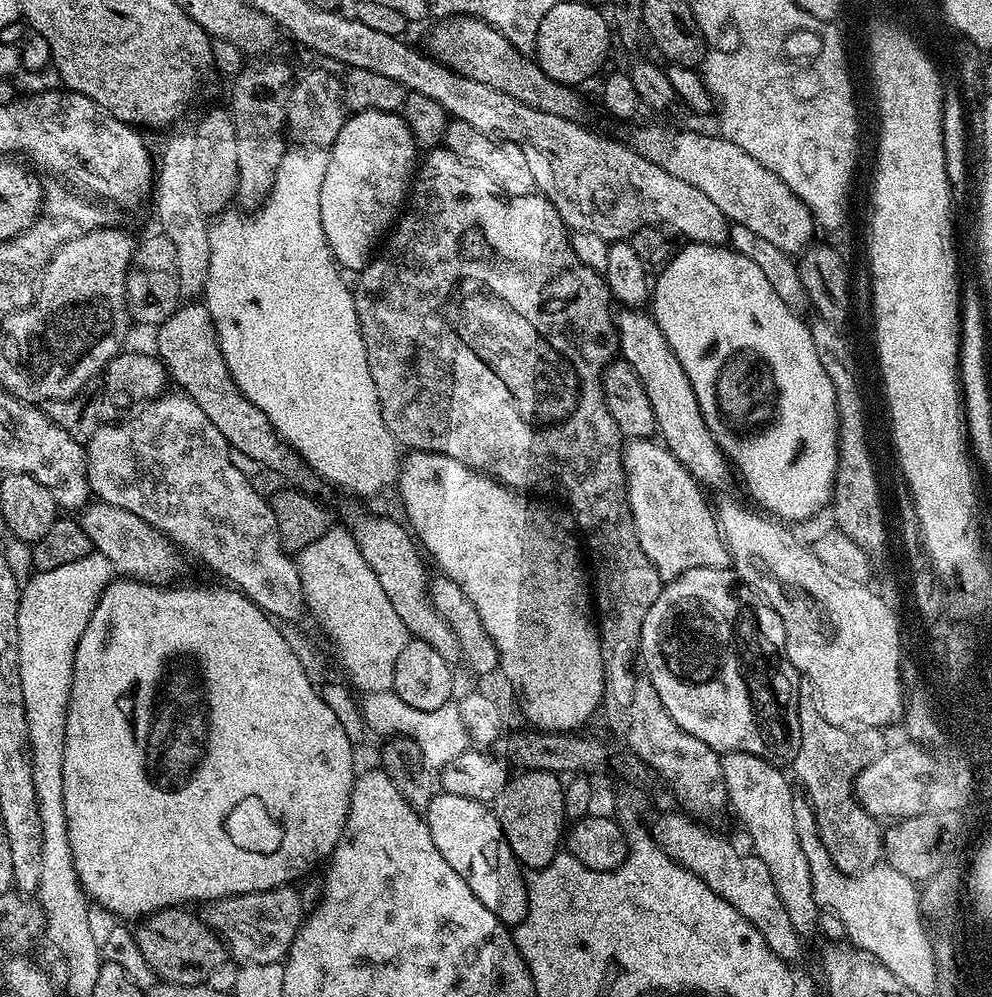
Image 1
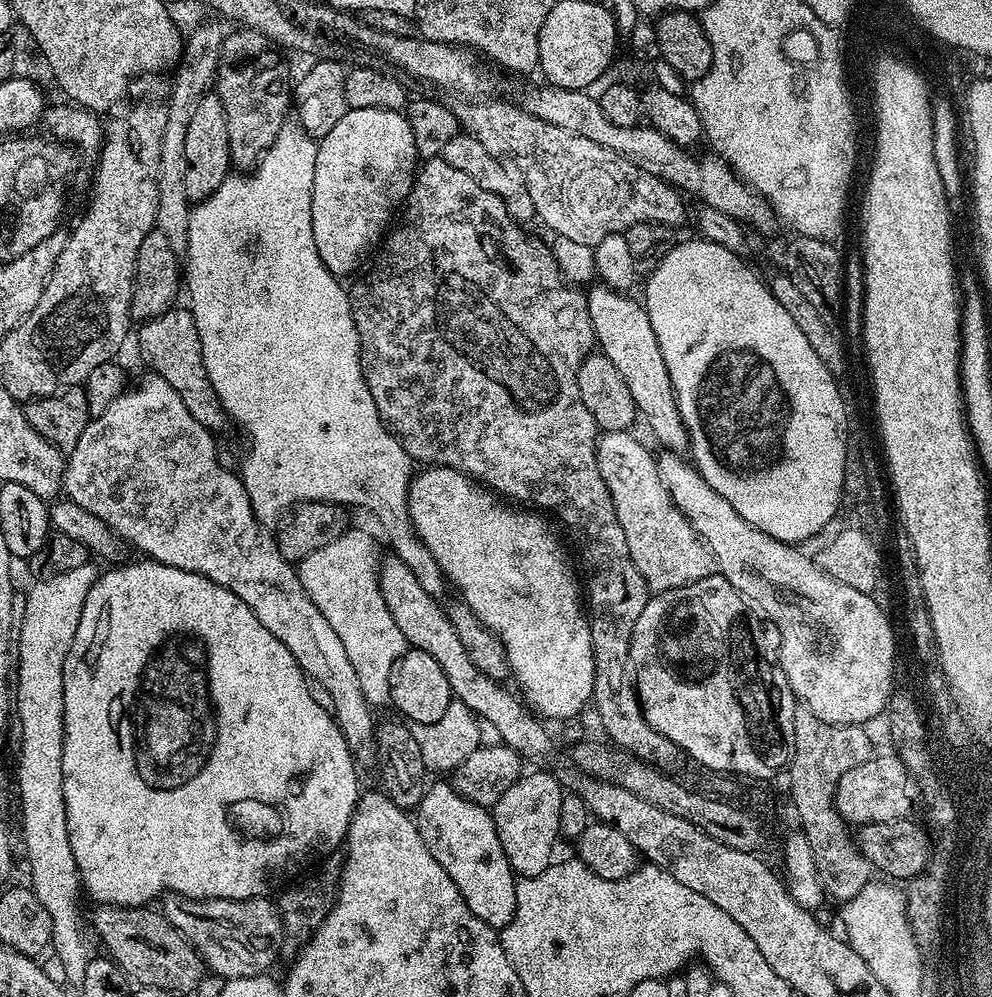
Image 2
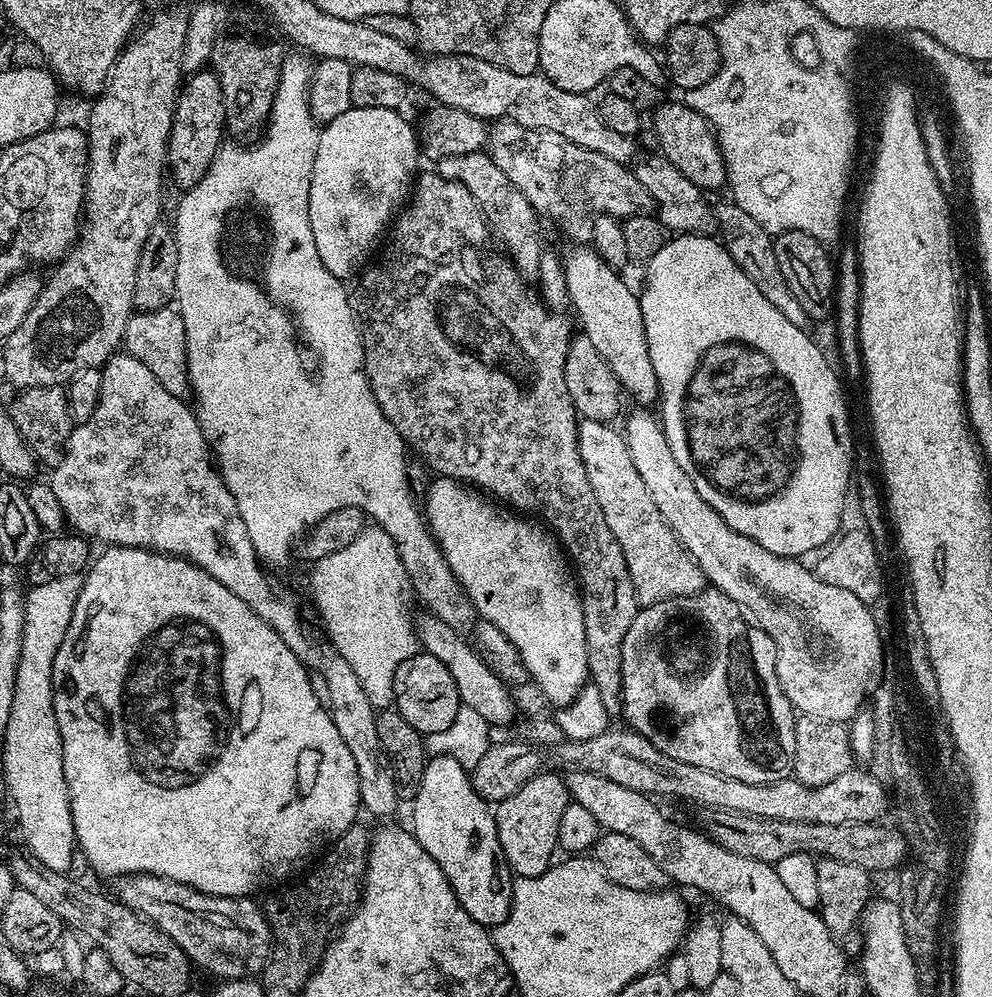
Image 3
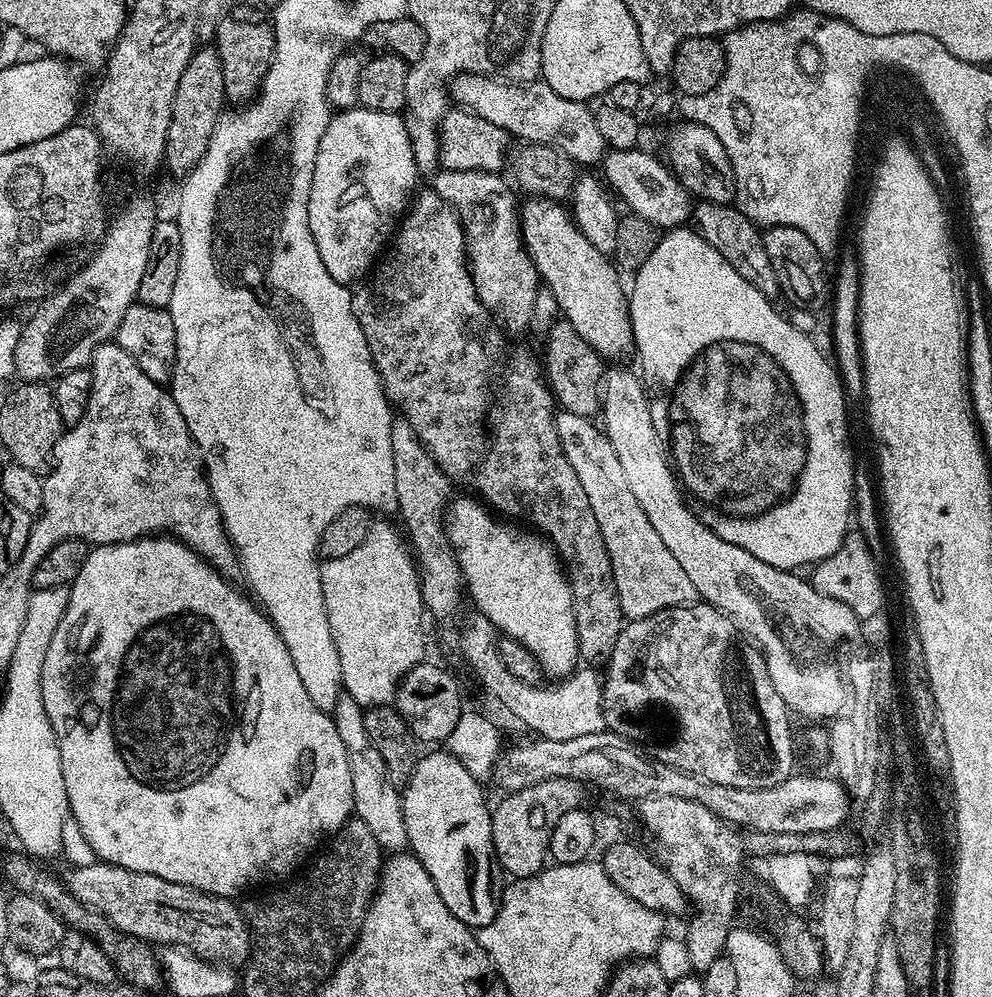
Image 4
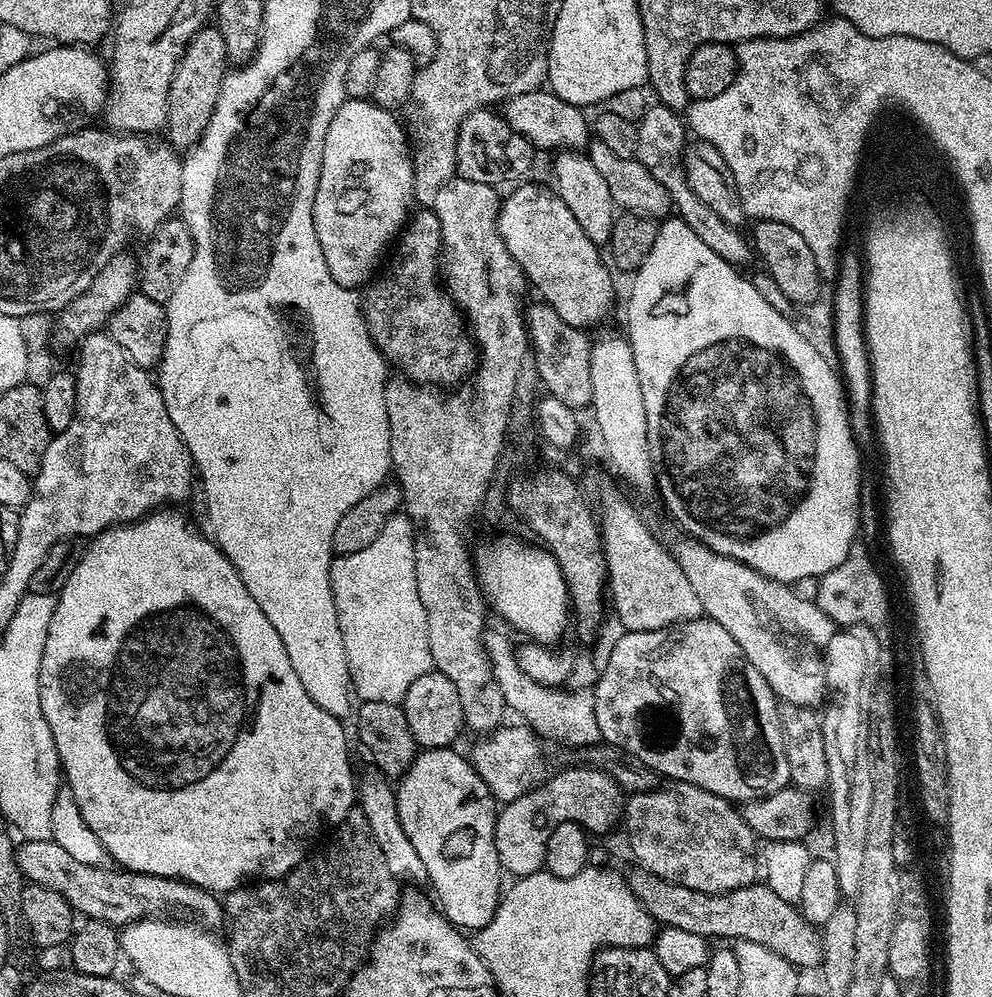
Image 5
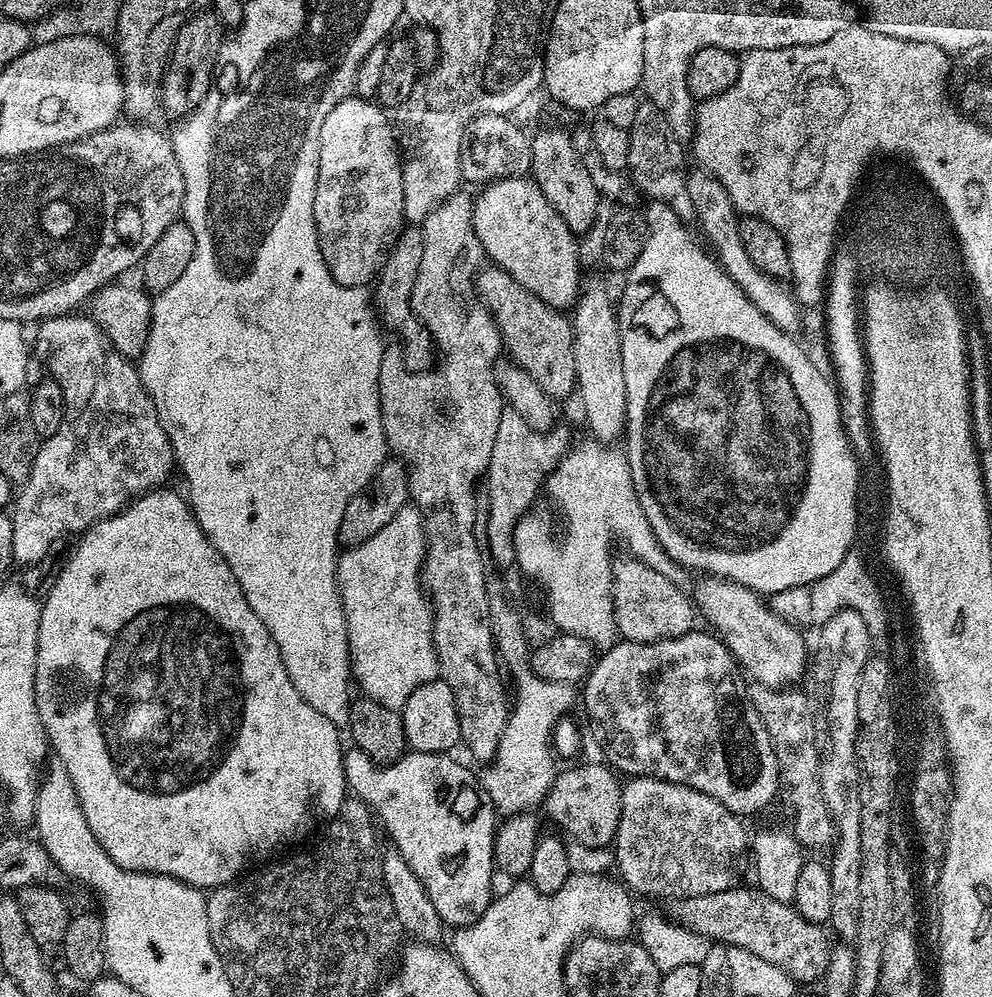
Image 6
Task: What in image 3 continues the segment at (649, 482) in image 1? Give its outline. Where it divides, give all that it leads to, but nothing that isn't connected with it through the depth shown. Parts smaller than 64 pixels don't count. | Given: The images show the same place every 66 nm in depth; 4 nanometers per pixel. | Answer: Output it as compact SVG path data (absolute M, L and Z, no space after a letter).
M581 419L576 430L578 450L582 458L582 466L586 466L586 476L590 478L594 498L598 498L598 506L602 506L602 518L606 518L606 526L610 526L610 534L614 534L618 546L622 548L622 554L626 558L626 570L630 572L630 582L634 582L637 605L647 606L670 598L698 594L706 587L704 572L688 555L688 551L680 545L679 538L672 533L672 527L662 518L658 506L654 506L634 462L630 458L628 441L617 429L615 432L612 427L611 423L602 420Z

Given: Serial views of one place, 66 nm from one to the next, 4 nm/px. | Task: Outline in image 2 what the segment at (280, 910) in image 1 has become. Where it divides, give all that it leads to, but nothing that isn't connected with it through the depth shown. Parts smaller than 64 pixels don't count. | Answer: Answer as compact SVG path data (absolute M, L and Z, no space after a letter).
M168 894L163 897L162 911L193 944L209 973L233 980L265 975L286 941L284 917L270 901L263 896L255 896L253 900L195 900Z

